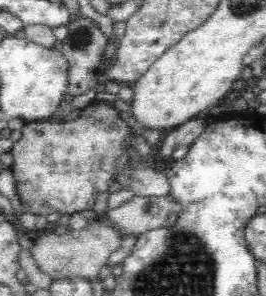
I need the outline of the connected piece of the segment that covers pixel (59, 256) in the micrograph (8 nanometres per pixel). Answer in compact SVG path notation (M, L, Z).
M104 217L89 223L80 230L72 229L69 232L43 234L33 238L33 247L30 250L34 262L41 272L48 274L52 279L71 278L73 276L93 278L98 276L101 266L108 262L111 253L120 246L123 236L111 227Z

